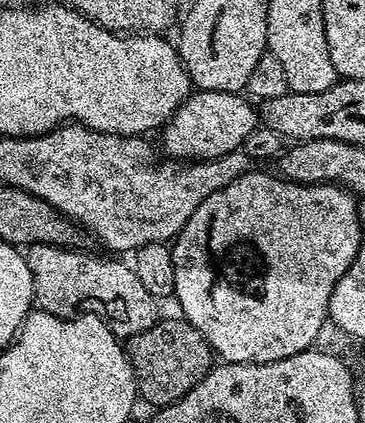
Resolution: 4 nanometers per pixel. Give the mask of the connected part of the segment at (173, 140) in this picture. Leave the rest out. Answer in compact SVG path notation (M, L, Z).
M194 90L185 98L183 105L179 105L177 112L169 118L163 128L165 151L169 154L166 156L173 161L218 159L244 148L245 138L258 126L258 112L244 94Z

